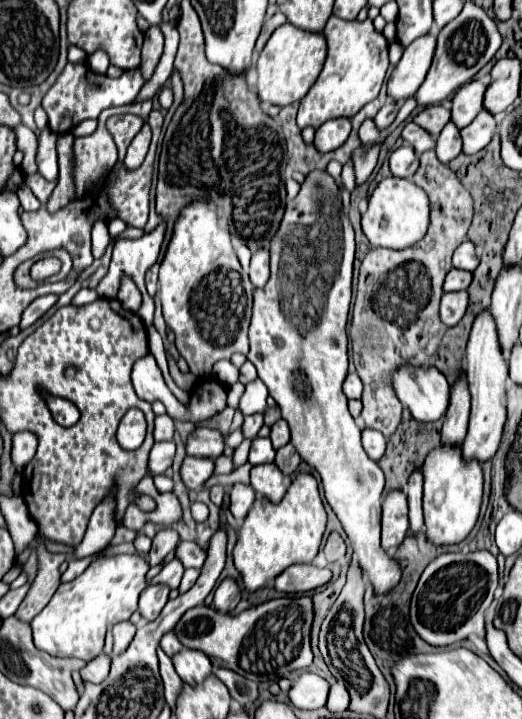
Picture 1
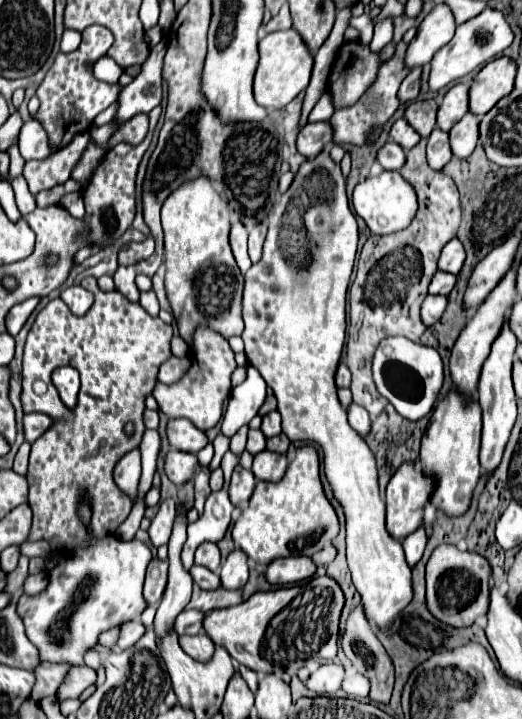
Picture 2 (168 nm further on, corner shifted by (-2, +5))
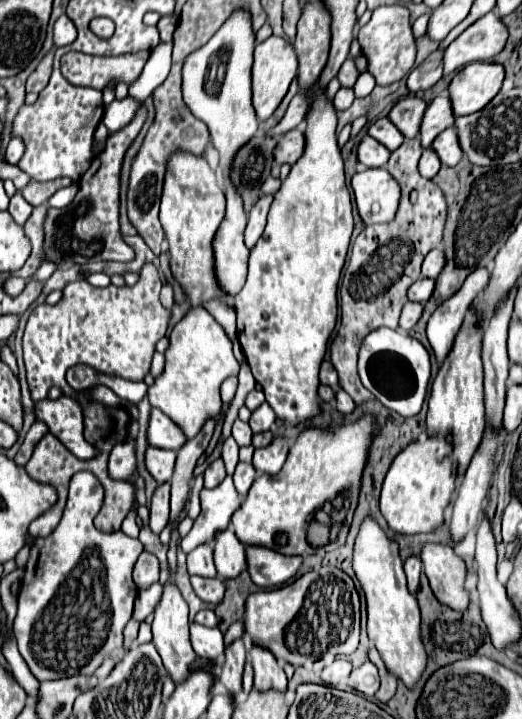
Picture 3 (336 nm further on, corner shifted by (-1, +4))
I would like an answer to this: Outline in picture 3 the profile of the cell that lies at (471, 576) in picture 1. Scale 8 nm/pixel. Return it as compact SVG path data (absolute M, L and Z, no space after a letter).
M427 543L421 551L421 561L437 601L453 607L453 611L467 611L469 591L465 589L465 561L457 557L449 545L439 543Z

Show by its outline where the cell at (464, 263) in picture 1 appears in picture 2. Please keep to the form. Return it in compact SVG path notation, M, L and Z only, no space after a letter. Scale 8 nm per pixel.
M452 238L444 248L442 248L442 254L438 258L438 270L442 272L450 272L450 274L458 274L458 270L462 268L464 264L464 246L460 244L458 238Z

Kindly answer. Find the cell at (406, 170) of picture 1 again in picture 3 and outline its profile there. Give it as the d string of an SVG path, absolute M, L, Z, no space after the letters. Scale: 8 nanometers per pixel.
M365 135L359 145L359 163L365 167L385 167L391 151L377 139Z

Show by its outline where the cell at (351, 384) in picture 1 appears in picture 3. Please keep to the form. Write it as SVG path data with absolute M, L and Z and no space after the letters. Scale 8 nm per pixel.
M329 355L325 357L325 361L323 361L323 365L321 365L321 373L319 373L319 377L321 377L321 383L323 385L329 385L329 387L339 387L339 379L337 379L337 371L335 371L335 367L329 363Z

